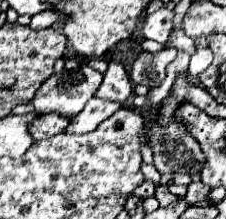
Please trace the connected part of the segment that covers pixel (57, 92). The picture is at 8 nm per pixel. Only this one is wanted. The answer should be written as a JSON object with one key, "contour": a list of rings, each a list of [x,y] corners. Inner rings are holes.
{"contour":[[[87,64],[73,72],[59,72],[49,76],[33,98],[33,106],[39,114],[59,112],[65,116],[77,116],[87,100],[91,100],[103,82],[103,74]]]}

